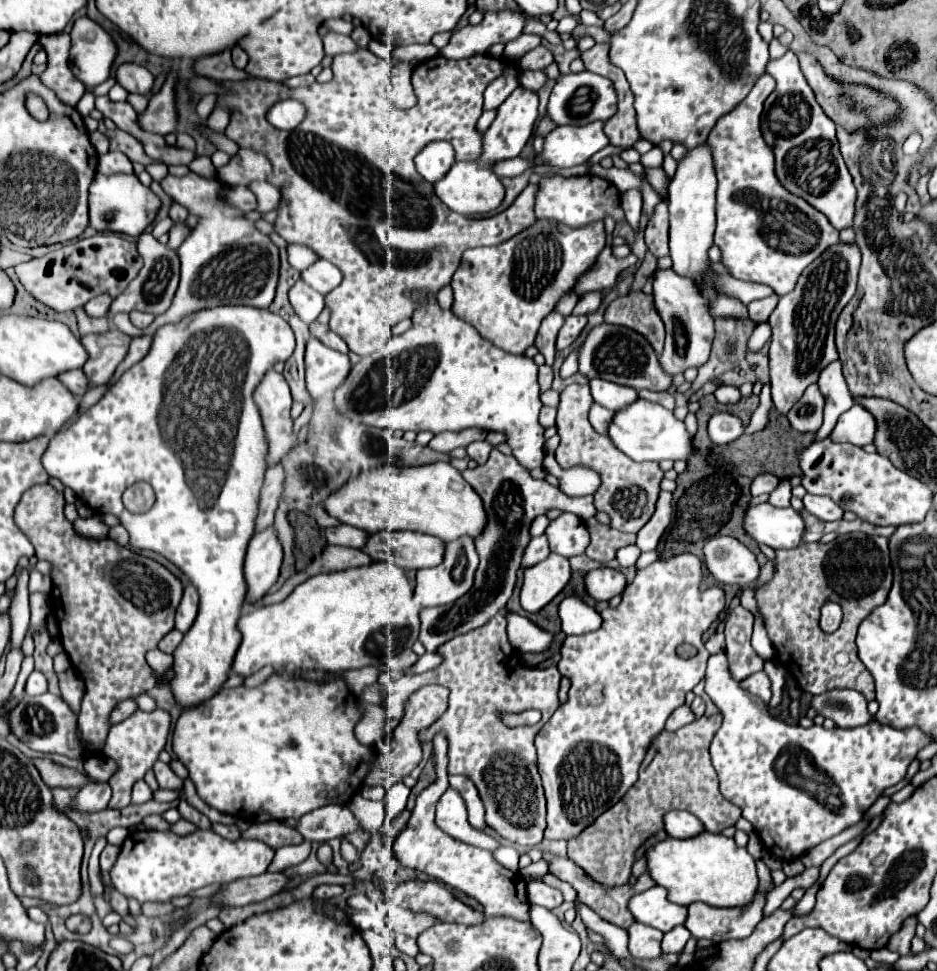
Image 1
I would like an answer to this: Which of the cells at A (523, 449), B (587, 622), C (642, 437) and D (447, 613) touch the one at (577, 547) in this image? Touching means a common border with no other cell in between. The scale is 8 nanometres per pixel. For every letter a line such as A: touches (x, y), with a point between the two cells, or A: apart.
A: apart
B: apart
C: apart
D: touches (575, 514)

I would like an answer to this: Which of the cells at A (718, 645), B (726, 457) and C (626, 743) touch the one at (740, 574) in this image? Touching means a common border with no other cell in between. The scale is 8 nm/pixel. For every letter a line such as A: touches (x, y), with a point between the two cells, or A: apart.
A: apart
B: touches (734, 538)
C: touches (704, 571)

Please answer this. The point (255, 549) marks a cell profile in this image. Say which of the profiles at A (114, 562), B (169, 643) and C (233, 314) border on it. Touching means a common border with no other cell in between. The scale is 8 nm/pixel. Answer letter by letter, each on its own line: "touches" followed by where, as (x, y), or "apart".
A: apart
B: apart
C: touches (243, 572)

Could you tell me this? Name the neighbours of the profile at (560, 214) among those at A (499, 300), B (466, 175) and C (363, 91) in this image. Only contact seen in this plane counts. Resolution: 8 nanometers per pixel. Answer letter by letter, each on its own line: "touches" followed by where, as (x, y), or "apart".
A: touches (568, 225)
B: apart
C: touches (533, 210)

